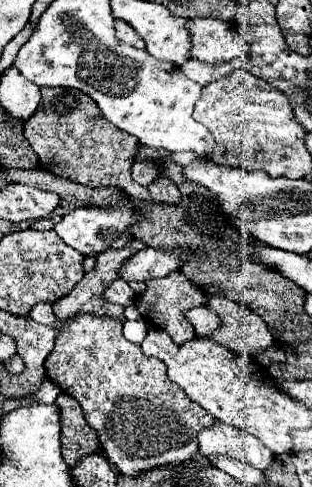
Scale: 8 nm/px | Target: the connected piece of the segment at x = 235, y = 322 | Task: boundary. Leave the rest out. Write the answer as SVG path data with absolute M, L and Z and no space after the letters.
M213 295L207 301L209 309L215 309L221 317L221 327L209 339L223 343L223 347L241 355L253 355L273 345L273 337L261 317L243 305L229 301L227 297Z

